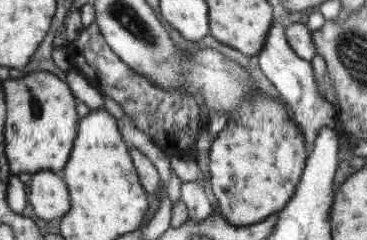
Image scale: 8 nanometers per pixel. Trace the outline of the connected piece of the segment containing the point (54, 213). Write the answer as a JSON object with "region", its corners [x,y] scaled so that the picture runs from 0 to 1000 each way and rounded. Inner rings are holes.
{"region":[[[109,713],[82,729],[71,829],[90,888],[117,921],[161,913],[191,867],[185,796],[163,721]]]}

